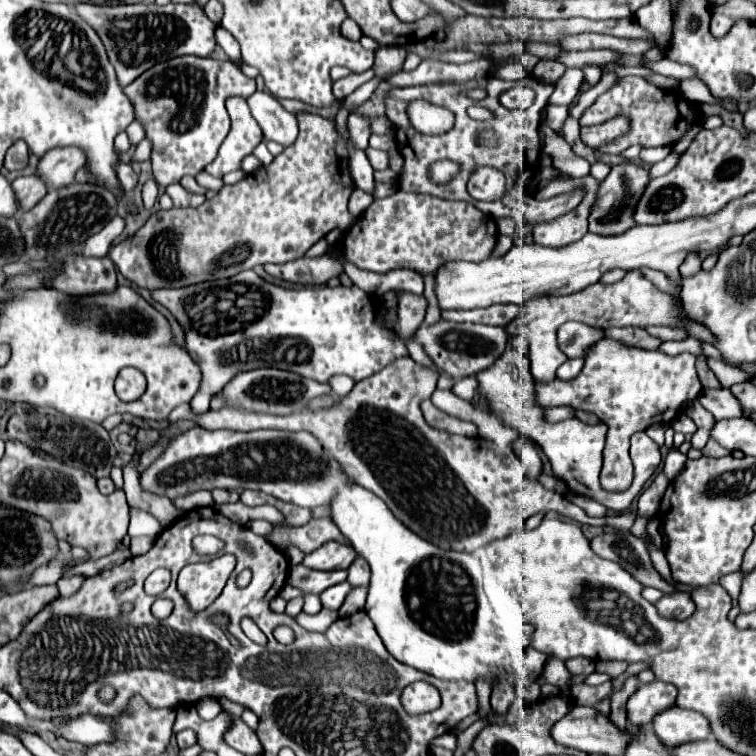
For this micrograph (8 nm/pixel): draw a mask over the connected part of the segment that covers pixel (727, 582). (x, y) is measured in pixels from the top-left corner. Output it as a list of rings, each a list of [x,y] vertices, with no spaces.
[[[734,572],[734,574],[728,574],[728,576],[724,576],[722,580],[720,580],[720,584],[726,588],[726,592],[732,596],[732,600],[736,600],[738,598],[738,594],[740,594],[740,584],[742,584],[742,580],[744,580],[744,576],[746,576],[748,572]]]

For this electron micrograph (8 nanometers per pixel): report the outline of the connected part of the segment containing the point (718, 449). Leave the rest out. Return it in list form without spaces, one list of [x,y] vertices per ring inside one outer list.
[[[708,440],[708,444],[702,448],[702,454],[706,454],[706,456],[712,456],[712,458],[720,458],[720,456],[726,456],[726,454],[730,454],[730,450],[722,448],[720,444],[714,444],[714,440]]]

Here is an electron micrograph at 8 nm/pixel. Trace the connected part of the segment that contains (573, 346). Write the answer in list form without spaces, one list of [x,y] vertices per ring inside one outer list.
[[[568,322],[558,330],[558,344],[562,346],[568,358],[586,356],[586,352],[602,338],[604,338],[602,330],[578,322]]]

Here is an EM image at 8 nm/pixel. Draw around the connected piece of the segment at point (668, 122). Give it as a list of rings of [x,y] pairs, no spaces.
[[[624,76],[624,78],[618,78],[610,90],[606,90],[602,96],[598,96],[598,100],[582,114],[580,124],[582,126],[602,124],[616,116],[628,118],[630,128],[624,136],[618,136],[612,142],[600,146],[602,154],[620,154],[622,150],[626,150],[632,144],[638,144],[644,148],[674,146],[688,130],[694,128],[696,118],[698,118],[698,106],[694,102],[688,102],[676,90],[660,90],[652,84],[646,84],[644,78],[640,78],[640,76]]]

